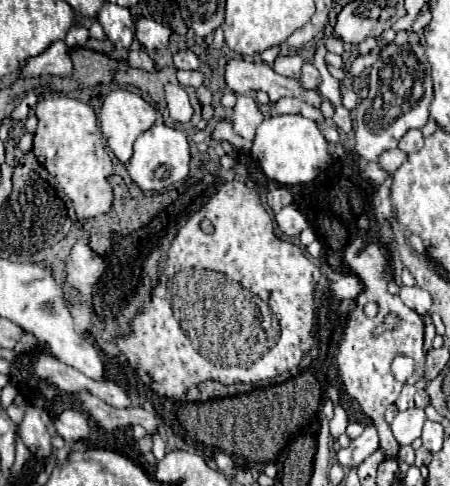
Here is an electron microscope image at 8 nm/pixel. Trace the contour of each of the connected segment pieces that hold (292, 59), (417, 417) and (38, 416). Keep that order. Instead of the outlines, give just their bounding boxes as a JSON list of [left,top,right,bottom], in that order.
[[273,54,303,78],[391,406,425,446],[19,406,53,458]]

